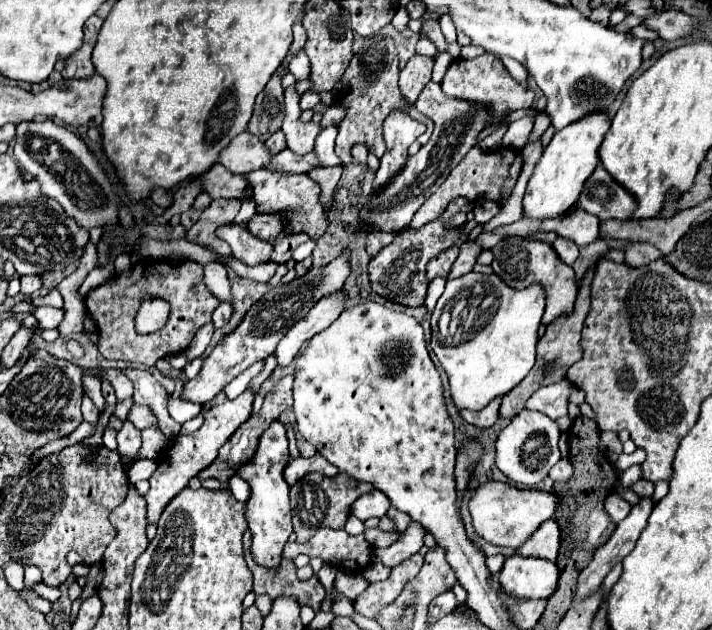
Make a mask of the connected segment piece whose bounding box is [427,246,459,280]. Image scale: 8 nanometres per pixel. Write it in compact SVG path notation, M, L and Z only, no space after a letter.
M451 246L445 252L437 254L429 264L427 264L427 280L433 280L435 276L447 276L451 270L451 264L455 262L459 254L459 246Z

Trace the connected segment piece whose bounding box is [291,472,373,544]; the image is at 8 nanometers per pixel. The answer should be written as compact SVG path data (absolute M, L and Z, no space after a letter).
M311 472L305 478L301 478L297 484L291 486L291 506L293 506L293 530L297 534L297 542L305 544L311 540L315 530L321 526L327 528L343 528L345 518L351 514L353 502L363 496L365 492L371 492L373 486L369 482L357 482L349 478L347 474L337 474L335 478L327 478L323 474Z

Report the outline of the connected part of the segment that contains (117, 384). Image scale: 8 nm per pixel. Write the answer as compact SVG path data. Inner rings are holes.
M105 372L103 380L109 380L113 384L117 400L127 400L127 398L133 396L133 382L125 374L109 374L109 372Z

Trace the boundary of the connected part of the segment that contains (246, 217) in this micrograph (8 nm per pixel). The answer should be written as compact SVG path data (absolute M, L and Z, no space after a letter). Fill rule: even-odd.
M252 197L242 202L244 203L241 204L242 207L240 208L237 216L235 217L232 225L249 221L256 213L256 203Z

